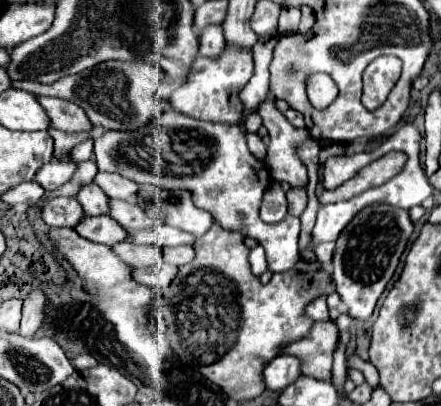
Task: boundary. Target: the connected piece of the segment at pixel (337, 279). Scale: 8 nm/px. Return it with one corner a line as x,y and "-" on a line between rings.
369,206
361,210
341,232
333,256
333,282
341,302
347,306
347,314
355,320
369,320
375,310
377,298
383,294
387,282
391,280
399,258
411,238
413,224
407,210
395,206

